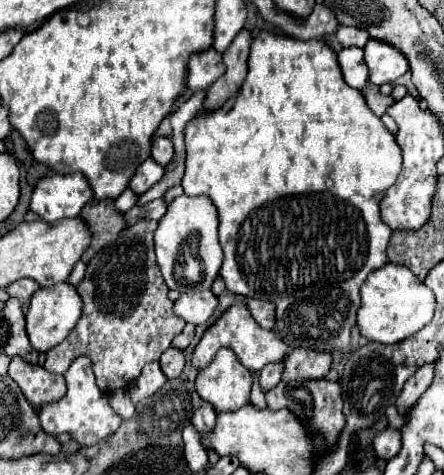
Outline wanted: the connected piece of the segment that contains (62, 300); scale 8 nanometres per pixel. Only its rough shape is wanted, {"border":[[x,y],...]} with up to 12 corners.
{"border":[[69,283],[31,297],[27,335],[35,351],[61,343],[83,301]]}

